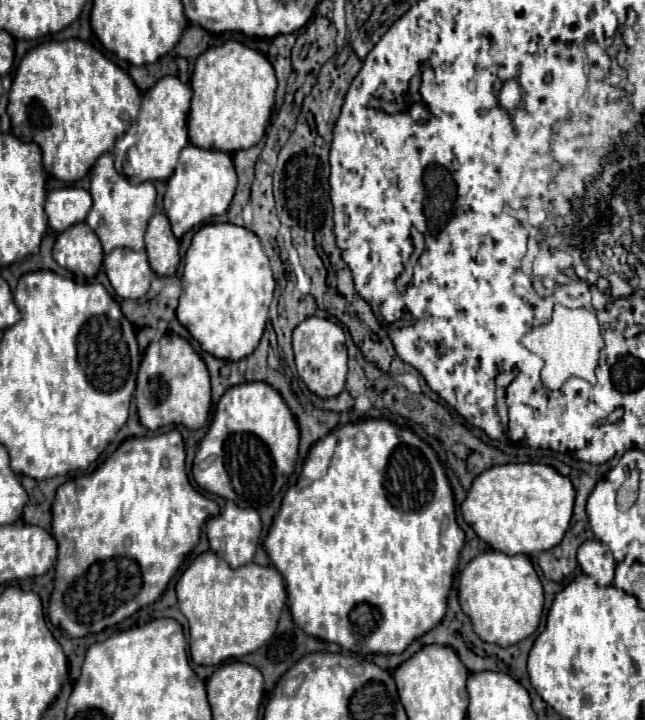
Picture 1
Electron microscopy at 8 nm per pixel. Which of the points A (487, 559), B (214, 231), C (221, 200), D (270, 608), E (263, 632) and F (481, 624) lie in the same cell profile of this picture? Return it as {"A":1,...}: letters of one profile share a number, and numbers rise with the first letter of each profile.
{"A":1,"B":2,"C":3,"D":4,"E":4,"F":1}

